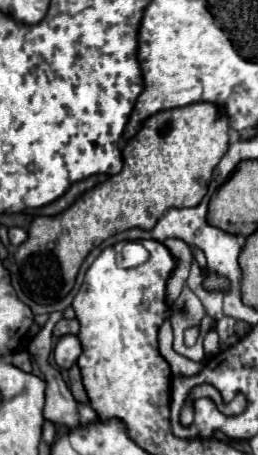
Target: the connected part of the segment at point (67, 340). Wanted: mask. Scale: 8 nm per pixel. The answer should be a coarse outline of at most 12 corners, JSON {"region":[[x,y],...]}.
{"region":[[63,336],[53,350],[59,368],[71,368],[81,354],[81,342]]}

